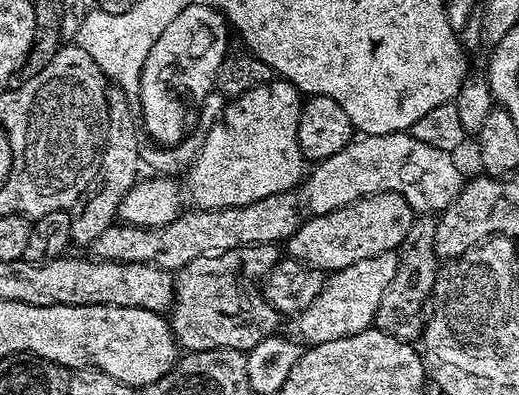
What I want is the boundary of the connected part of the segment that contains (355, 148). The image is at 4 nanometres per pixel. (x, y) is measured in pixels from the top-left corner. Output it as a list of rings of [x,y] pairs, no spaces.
[[[405,131],[362,135],[340,153],[317,160],[311,171],[309,168],[300,192],[306,198],[310,215],[323,215],[368,195],[389,191],[404,197],[415,213],[441,213],[454,204],[464,186],[462,171],[454,164],[454,158],[451,152],[426,145]]]

